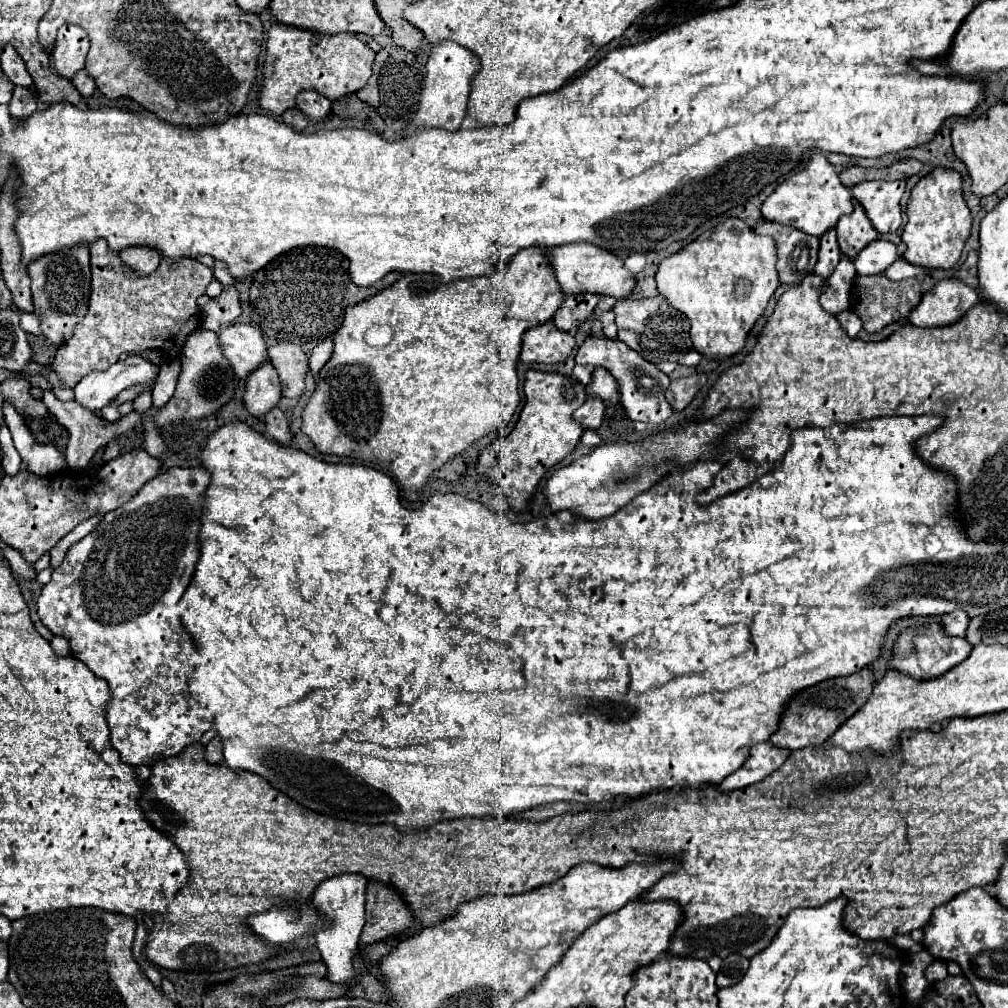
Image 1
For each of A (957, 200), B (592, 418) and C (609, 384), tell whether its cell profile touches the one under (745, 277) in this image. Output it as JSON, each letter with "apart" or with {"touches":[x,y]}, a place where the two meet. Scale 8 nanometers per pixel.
{"A":"apart","B":"apart","C":"apart"}

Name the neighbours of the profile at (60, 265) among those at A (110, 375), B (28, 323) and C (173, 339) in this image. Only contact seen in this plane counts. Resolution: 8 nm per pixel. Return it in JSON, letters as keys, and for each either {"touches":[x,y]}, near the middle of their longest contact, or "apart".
{"A":"apart","B":{"touches":[38,322]},"C":{"touches":[88,301]}}

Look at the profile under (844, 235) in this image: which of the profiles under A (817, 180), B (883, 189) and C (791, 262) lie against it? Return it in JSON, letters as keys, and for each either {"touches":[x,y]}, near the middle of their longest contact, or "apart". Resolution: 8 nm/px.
{"A":{"touches":[846,214]},"B":{"touches":[866,215]},"C":"apart"}

